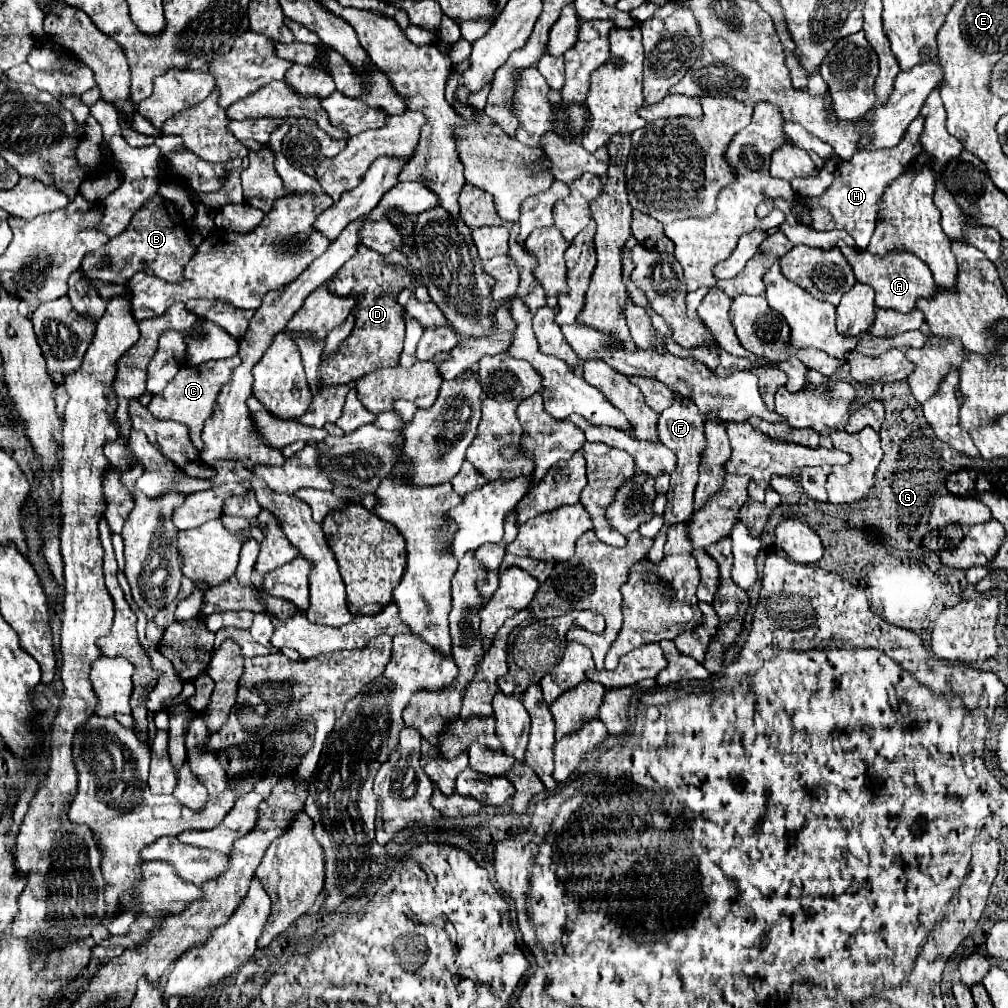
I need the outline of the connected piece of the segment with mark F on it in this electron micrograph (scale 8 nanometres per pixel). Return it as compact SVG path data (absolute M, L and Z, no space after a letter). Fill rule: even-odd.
M676 398L674 404L670 408L666 408L662 414L660 414L660 422L658 422L658 436L660 436L660 442L664 446L668 446L676 456L678 456L678 466L676 470L670 474L670 490L666 492L666 498L668 498L668 504L666 504L666 512L664 512L664 518L666 518L666 524L664 528L660 530L660 534L654 538L654 546L648 554L648 560L650 562L660 562L664 556L662 556L662 546L666 544L666 534L668 534L668 528L680 520L688 520L692 516L692 508L694 508L694 490L696 490L696 482L698 482L698 464L700 464L700 450L706 446L706 438L704 438L704 424L702 424L702 414L700 410L696 408L696 404L690 402L688 408L682 406L682 400Z

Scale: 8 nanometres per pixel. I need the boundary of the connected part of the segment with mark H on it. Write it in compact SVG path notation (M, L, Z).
M918 116L906 130L902 142L894 148L880 150L860 150L852 156L850 162L840 162L840 176L834 178L832 186L822 194L818 206L806 206L804 224L816 230L846 230L856 240L858 248L866 248L876 228L876 216L880 210L880 202L884 198L886 188L916 160L922 152L920 134L924 130L924 118Z

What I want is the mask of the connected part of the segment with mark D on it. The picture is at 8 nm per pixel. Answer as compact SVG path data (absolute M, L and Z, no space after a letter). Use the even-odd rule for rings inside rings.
M360 246L356 256L352 258L352 270L356 278L354 296L358 300L358 304L352 310L352 314L356 316L356 326L352 336L342 342L340 354L336 354L332 360L322 360L320 372L326 386L348 384L352 380L362 378L368 372L392 368L398 364L398 358L402 354L406 322L404 308L396 302L396 296L412 284L412 272L402 268L400 264L386 264L382 254L376 254L366 246Z

